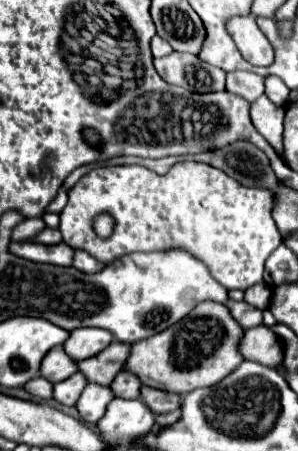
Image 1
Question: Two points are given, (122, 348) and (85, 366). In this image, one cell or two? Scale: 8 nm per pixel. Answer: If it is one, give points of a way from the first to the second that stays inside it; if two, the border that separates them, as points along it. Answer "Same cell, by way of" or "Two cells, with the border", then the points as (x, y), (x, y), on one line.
Same cell, by way of (101, 363)

